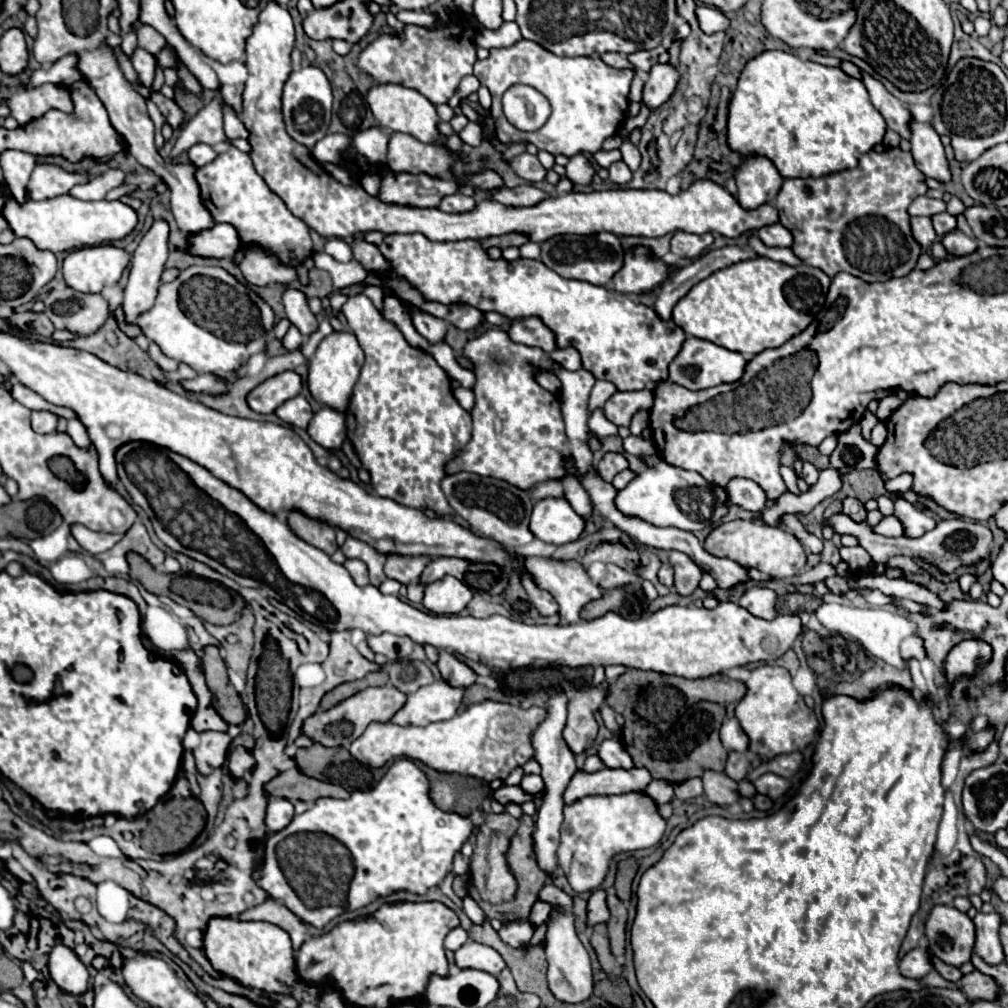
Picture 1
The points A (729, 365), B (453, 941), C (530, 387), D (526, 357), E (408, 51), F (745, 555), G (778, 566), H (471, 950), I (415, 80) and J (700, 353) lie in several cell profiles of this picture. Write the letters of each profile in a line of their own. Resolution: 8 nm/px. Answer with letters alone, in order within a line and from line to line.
A J
B
C D
E I
F G
H

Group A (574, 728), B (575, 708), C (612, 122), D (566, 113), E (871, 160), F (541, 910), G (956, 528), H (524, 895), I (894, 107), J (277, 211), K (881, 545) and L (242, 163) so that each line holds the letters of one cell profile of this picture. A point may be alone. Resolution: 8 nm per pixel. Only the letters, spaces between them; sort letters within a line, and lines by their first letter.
A B
C D
E
F
G K
H
I
J L

